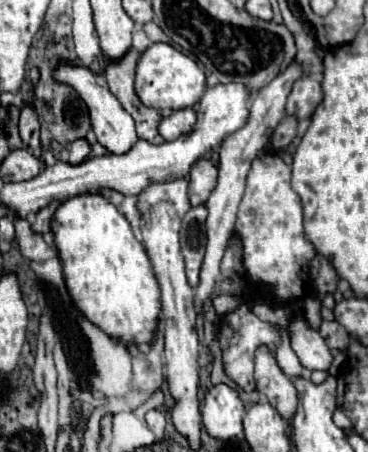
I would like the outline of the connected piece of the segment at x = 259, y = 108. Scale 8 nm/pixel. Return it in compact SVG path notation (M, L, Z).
M297 62L289 64L285 72L281 72L269 86L265 86L263 90L259 90L259 94L255 96L251 108L249 108L249 118L245 122L243 128L235 130L233 134L229 134L219 150L219 178L217 178L217 186L211 192L209 200L205 202L209 216L207 216L207 252L205 252L205 260L203 260L203 268L201 268L201 282L195 290L195 310L199 312L203 302L211 296L215 284L221 280L221 272L219 272L219 264L223 258L223 252L227 248L229 238L233 236L235 230L235 214L239 208L239 202L243 198L245 192L245 180L247 174L251 170L253 160L257 158L257 154L265 148L265 142L269 142L269 134L275 130L277 122L285 116L285 102L287 102L287 94L291 92L291 86L297 78L303 76L303 70Z

